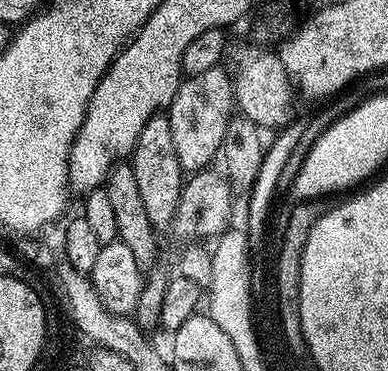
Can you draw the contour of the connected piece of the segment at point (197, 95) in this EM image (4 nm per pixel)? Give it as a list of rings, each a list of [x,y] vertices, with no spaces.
[[[218,66],[203,70],[203,74],[186,75],[181,81],[175,98],[169,103],[167,117],[175,142],[179,166],[185,174],[206,171],[213,159],[222,151],[224,134],[230,117],[235,112],[233,82],[228,71]]]

